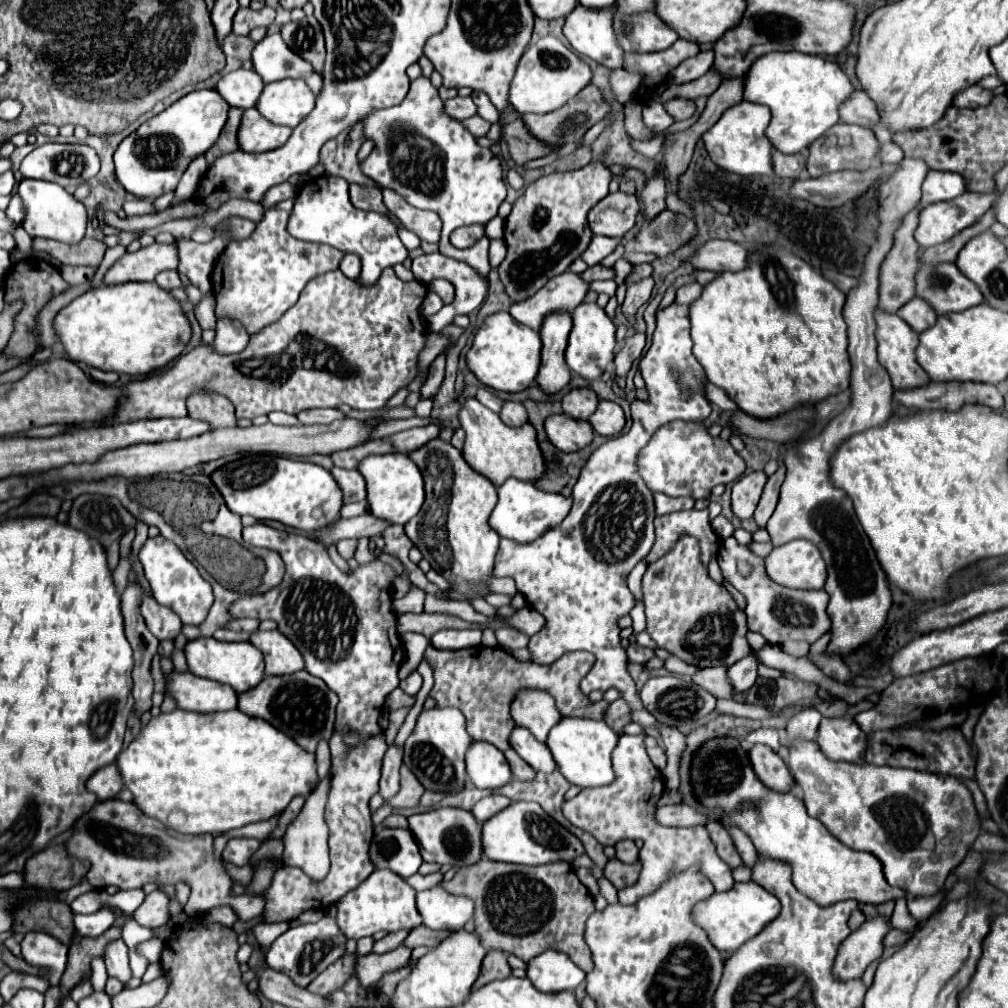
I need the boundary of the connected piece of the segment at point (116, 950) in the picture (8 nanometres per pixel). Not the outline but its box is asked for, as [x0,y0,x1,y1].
[104,940,132,986]

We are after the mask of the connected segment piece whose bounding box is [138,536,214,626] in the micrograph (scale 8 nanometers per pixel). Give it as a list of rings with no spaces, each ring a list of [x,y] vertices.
[[[164,536],[148,538],[138,552],[138,560],[144,568],[144,576],[152,588],[152,594],[160,604],[170,606],[182,618],[182,624],[198,626],[200,622],[204,622],[214,602],[212,586],[200,576],[196,566],[188,562],[188,558],[182,554],[182,550],[174,542],[168,542]]]

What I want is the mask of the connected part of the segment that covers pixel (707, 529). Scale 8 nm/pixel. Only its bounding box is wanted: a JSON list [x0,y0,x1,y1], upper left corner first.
[646,510,720,568]

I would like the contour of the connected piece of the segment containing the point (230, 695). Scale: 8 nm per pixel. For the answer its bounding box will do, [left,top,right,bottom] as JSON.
[166,670,236,712]

